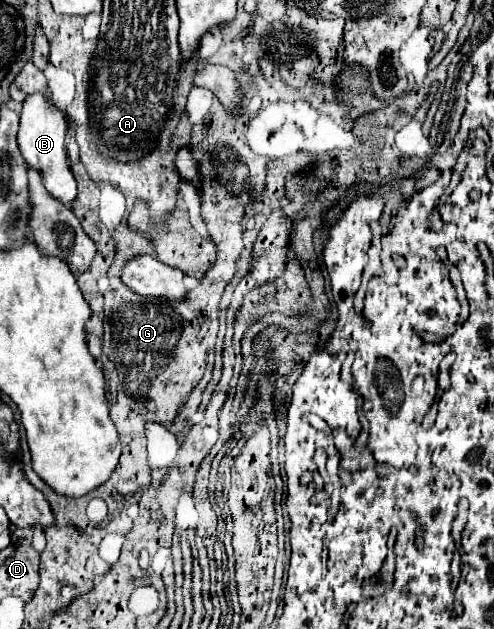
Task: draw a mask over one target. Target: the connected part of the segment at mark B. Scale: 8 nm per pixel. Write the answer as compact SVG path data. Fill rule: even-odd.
M33 93L25 97L23 109L21 109L21 127L17 135L23 159L27 161L27 165L35 167L41 173L43 185L53 197L57 197L65 205L71 205L73 199L77 197L77 183L69 167L69 157L65 149L65 133L67 133L65 113L53 105L51 97L45 97L43 93Z

